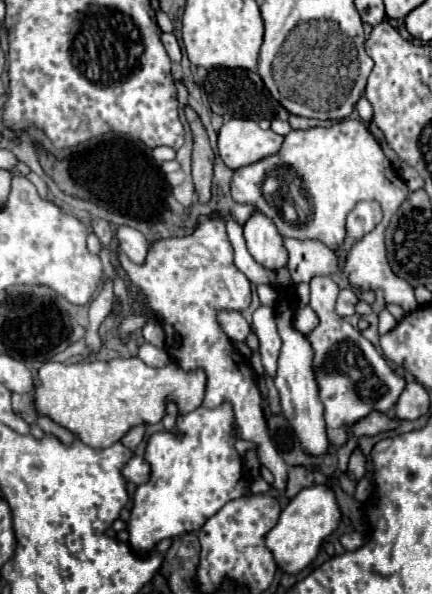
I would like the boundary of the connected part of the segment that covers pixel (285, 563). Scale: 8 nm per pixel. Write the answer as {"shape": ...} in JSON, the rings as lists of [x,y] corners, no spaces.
{"shape":[[[311,486],[311,488],[301,490],[281,510],[277,524],[265,536],[265,544],[271,550],[275,564],[281,570],[285,570],[287,574],[297,574],[315,560],[323,538],[329,536],[333,530],[337,530],[339,520],[341,520],[341,512],[339,512],[333,490],[327,486]]]}

